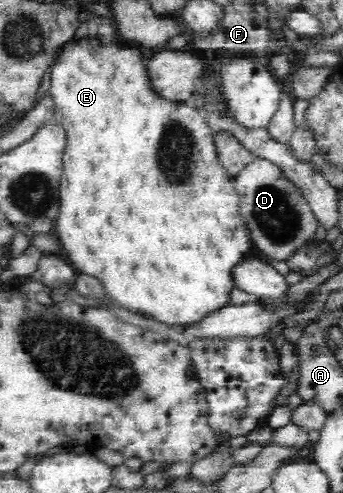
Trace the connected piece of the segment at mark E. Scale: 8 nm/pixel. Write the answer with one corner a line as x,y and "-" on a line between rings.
115,38
110,45
98,44
94,40
81,39
67,44
60,50
52,66
50,93
55,101
54,116
67,131
67,144
62,156
64,172
60,178
59,210
55,216
54,232
67,254
67,260
76,274
91,276
102,285
105,295
118,304
147,320
161,322
173,330
195,328
204,322
209,315
230,304
231,292
237,288
235,268
245,261
245,256
251,250
252,242
239,212
239,197
234,189
232,179
221,166
214,144
215,129
208,123
203,114
193,108
189,102
174,103
157,97
151,91
146,69
140,60
137,49
131,49

